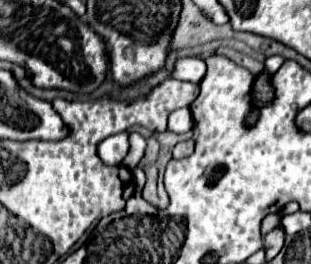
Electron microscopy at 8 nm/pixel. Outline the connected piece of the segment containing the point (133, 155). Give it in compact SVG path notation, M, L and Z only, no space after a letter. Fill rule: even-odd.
M130 133L130 149L128 149L128 153L126 153L122 165L126 165L128 169L134 169L134 167L138 165L138 161L142 159L144 149L146 149L146 139L132 137L132 133Z

